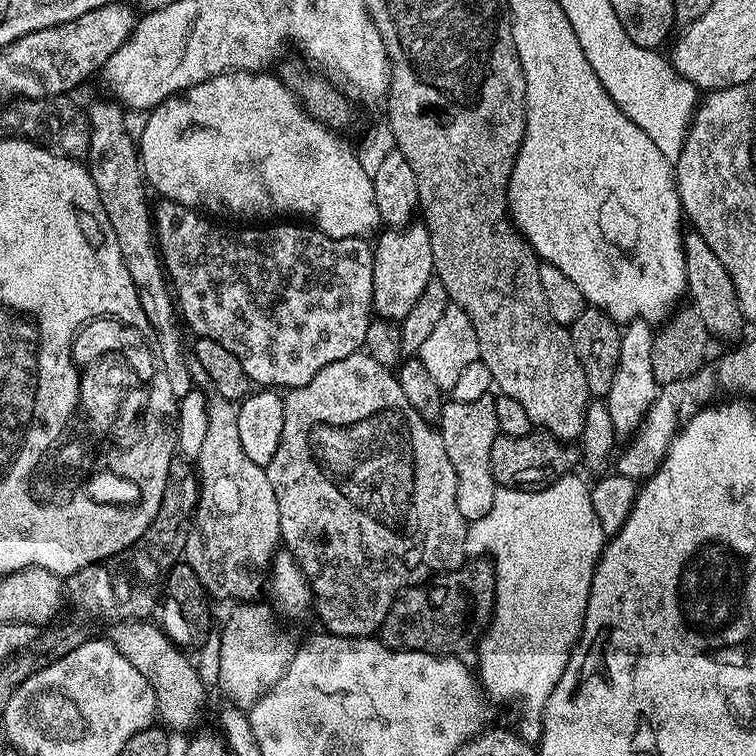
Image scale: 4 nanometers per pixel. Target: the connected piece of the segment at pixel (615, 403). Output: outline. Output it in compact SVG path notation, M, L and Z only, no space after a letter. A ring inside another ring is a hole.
M630 320L623 325L620 334L620 353L618 354L618 366L614 370L614 380L608 391L606 403L610 410L610 422L616 427L617 433L631 434L644 423L645 416L648 415L650 406L656 401L658 395L658 385L654 378L654 369L650 363L650 346L654 328L646 320Z

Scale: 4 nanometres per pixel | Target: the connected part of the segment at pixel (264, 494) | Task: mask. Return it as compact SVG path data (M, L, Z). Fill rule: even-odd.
M217 395L208 400L206 436L202 438L202 450L198 450L194 459L194 468L199 477L200 497L186 538L183 563L190 565L194 574L198 574L198 582L202 582L209 597L236 600L232 602L255 601L260 587L263 584L265 587L266 573L282 544L278 498L274 498L274 486L270 486L266 469L250 462L242 450L242 442L238 439L238 407L233 401Z

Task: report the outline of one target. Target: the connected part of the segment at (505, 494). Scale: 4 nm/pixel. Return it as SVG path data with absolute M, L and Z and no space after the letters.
M569 474L558 478L552 484L547 484L545 488L537 488L535 490L497 487L494 494L494 506L490 506L490 514L486 514L486 518L478 518L468 524L466 546L464 547L465 553L472 558L488 557L496 568L496 603L492 606L492 619L478 644L478 653L480 652L478 679L485 693L493 701L517 700L521 704L520 712L524 716L532 716L535 712L537 715L538 709L554 690L558 678L562 676L562 670L566 666L568 655L572 653L573 648L576 647L577 640L580 639L586 606L590 598L590 586L594 578L594 570L596 569L596 563L600 560L600 555L604 553L606 534L594 514L589 485L587 483L584 485L578 477L579 475Z

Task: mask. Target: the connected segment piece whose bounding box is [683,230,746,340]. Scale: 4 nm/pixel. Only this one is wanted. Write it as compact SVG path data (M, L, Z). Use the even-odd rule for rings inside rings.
M688 230L683 233L684 238L684 266L686 268L686 292L692 300L691 307L702 318L709 337L721 336L724 340L732 340L740 332L740 327L746 324L746 317L740 309L740 300L736 297L734 282L730 274L726 274L726 266L718 262L718 254L706 246L706 238L695 230Z

